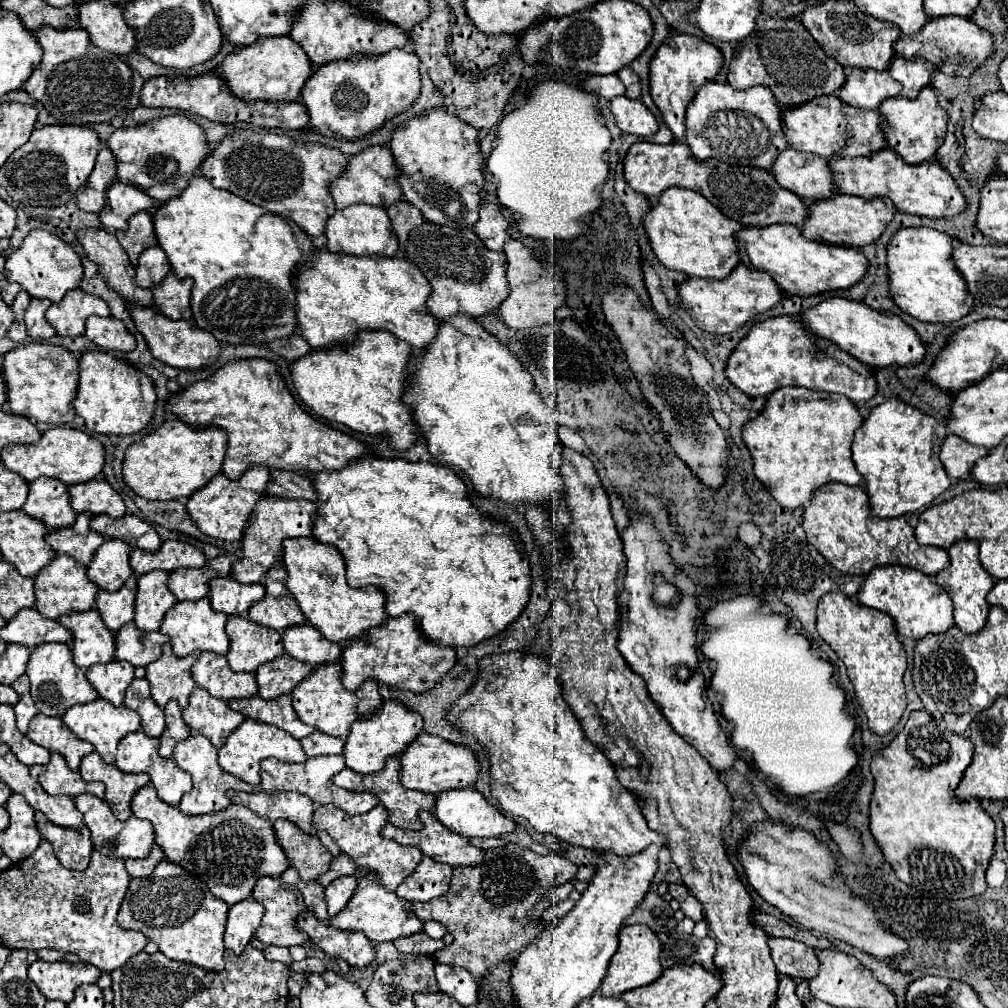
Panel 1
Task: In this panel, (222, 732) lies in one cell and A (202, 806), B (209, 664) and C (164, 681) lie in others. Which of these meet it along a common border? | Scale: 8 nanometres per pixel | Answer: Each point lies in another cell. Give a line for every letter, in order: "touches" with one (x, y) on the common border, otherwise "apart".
A: touches (206, 738)
B: touches (210, 693)
C: touches (189, 698)

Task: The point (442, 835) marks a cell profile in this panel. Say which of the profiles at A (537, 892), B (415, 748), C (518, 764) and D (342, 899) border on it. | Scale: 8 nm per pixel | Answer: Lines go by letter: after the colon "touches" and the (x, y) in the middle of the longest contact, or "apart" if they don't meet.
A: touches (471, 865)
B: apart
C: apart
D: apart

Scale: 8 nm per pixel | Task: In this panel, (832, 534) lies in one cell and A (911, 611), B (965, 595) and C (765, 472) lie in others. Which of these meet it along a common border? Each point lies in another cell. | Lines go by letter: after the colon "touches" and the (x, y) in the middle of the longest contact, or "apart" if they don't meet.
A: touches (901, 565)
B: touches (944, 567)
C: touches (831, 481)

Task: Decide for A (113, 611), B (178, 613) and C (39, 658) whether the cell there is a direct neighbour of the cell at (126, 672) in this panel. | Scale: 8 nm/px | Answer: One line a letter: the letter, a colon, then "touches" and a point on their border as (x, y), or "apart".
A: apart
B: apart
C: touches (91, 684)

